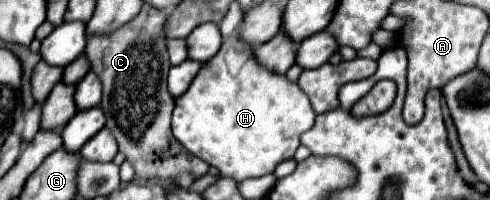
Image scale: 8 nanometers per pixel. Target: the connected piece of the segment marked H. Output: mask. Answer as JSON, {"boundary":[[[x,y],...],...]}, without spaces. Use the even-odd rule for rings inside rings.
{"boundary":[[[239,34],[223,40],[221,50],[199,70],[189,90],[175,100],[173,110],[173,136],[195,156],[215,166],[221,176],[237,182],[271,174],[283,160],[291,160],[299,148],[299,138],[315,122],[315,112],[303,90],[285,74],[275,74],[257,62],[253,46],[243,42]]]}

